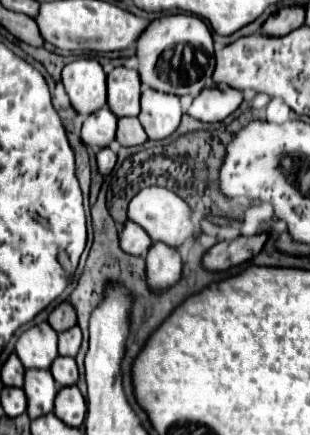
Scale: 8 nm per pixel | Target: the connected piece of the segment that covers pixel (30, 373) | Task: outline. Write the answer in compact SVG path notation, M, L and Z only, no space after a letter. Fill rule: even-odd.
M26 369L24 393L28 397L26 413L30 415L30 419L34 419L54 409L54 397L58 393L58 385L48 369Z

